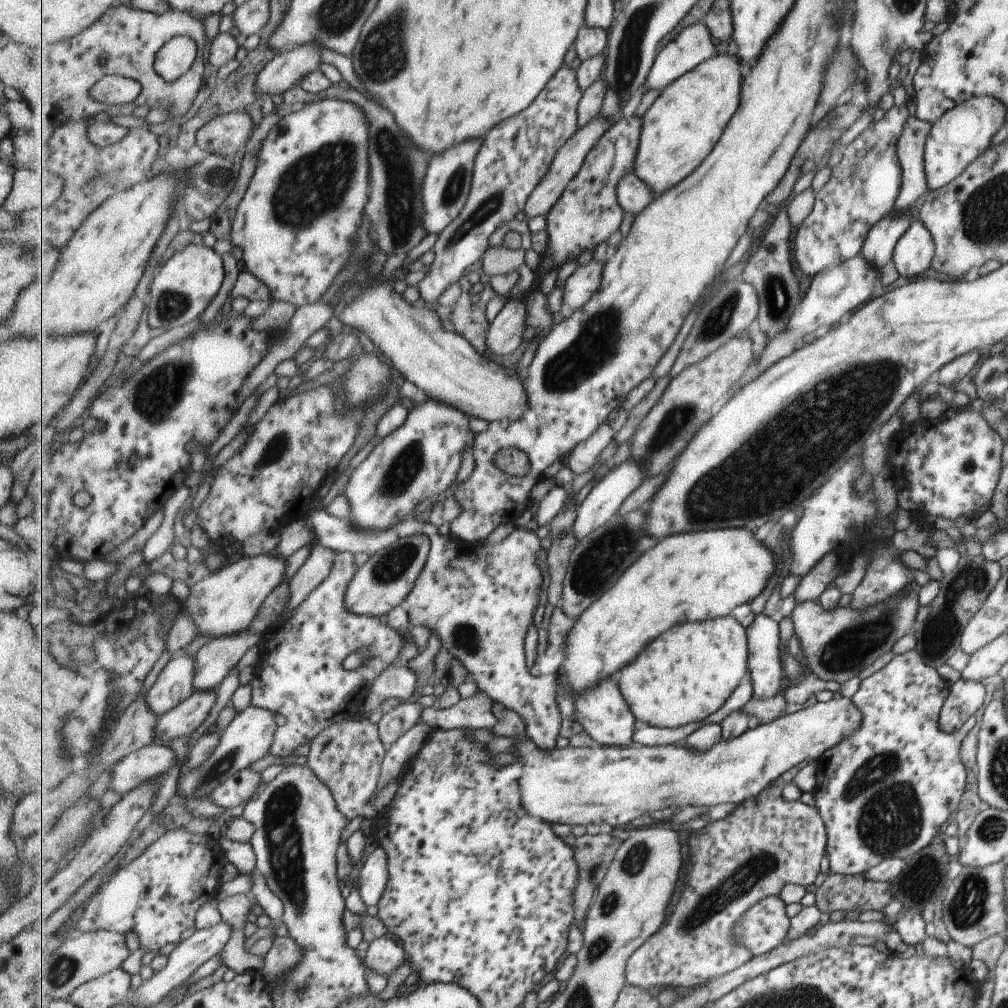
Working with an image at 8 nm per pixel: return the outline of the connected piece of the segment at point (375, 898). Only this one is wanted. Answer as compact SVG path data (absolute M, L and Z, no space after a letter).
M378 846L367 858L365 866L361 868L358 881L367 906L379 906L389 880L389 856L384 847Z

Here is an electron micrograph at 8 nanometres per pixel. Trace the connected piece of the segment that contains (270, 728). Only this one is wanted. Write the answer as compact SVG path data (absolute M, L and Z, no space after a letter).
M251 704L245 711L237 714L227 726L220 739L220 744L212 758L204 763L201 769L192 769L180 781L178 795L190 798L205 797L241 770L249 769L271 752L275 736L280 731L276 722L278 713L275 710Z

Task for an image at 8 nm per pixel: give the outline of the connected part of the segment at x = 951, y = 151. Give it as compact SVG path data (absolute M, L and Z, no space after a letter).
M991 96L972 97L947 111L932 124L925 149L924 170L930 189L939 189L960 176L966 167L990 148L992 137L1006 121L1007 108Z

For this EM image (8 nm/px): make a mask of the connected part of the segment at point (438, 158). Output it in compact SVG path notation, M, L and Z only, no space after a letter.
M480 138L468 140L468 142L456 144L450 150L434 156L430 174L428 174L424 185L424 200L427 206L425 223L429 234L440 234L440 232L445 231L466 208L473 189L475 166L477 156L482 150L482 144L484 144L484 140L480 140Z

